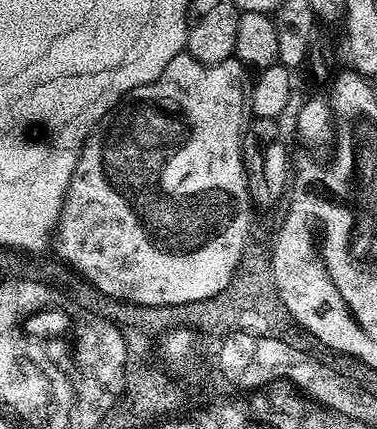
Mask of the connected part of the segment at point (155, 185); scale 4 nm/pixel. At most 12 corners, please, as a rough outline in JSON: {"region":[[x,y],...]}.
{"region":[[187,52],[82,145],[58,250],[214,298],[248,250],[247,67]]}

